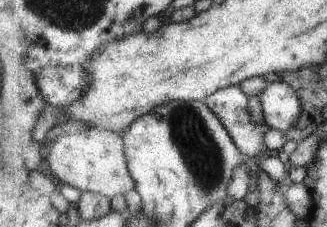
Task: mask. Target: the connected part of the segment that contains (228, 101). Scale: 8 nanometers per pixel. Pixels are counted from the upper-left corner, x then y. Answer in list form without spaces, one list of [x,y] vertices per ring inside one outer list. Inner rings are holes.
[[[229,86],[211,94],[204,102],[219,116],[223,125],[230,131],[235,145],[241,153],[263,160],[267,154],[265,133],[272,127],[267,122],[255,123],[249,97],[239,86]]]

